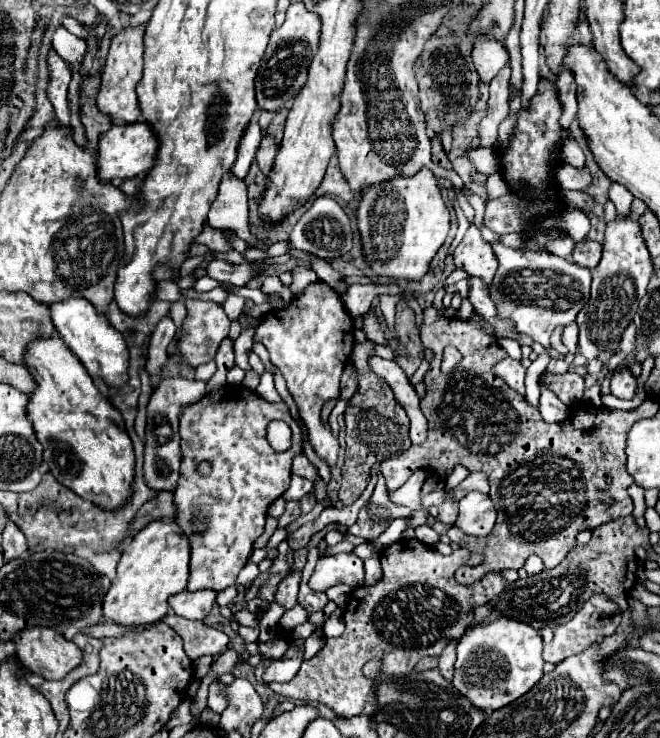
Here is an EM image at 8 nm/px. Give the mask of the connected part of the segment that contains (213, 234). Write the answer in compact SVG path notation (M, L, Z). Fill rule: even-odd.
M208 221L204 223L202 233L200 233L194 241L206 245L206 247L212 249L212 251L232 251L232 245L230 245L230 239L228 239L226 231L224 231L224 229L214 229L214 227L210 227Z

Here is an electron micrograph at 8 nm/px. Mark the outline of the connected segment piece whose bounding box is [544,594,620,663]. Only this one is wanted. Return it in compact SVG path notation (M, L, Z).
M594 595L594 599L586 601L584 607L564 625L558 625L554 629L554 639L544 645L544 661L550 663L560 663L562 659L570 657L570 655L578 655L584 649L588 649L596 637L606 637L612 635L616 631L616 627L620 625L620 611L618 607L614 607L614 603L610 603L610 599L606 599L604 595Z

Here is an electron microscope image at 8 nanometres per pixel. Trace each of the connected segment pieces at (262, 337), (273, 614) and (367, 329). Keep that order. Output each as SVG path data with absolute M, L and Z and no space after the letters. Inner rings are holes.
M322 281L312 283L288 307L272 309L264 315L254 341L264 343L270 351L270 361L282 371L288 391L298 405L298 413L308 427L310 445L316 455L334 469L338 459L338 439L328 425L320 423L320 409L328 399L338 397L340 375L354 349L354 321L344 309L340 295Z
M272 603L266 613L264 613L259 621L259 641L267 642L272 637L275 637L277 629L277 623L282 615L286 612L282 605L278 603Z
M366 313L364 315L364 333L366 333L366 337L370 339L370 341L374 341L374 343L386 343L386 337L384 337L384 333L382 333L382 329L380 329L380 325L378 325L378 319L372 315L372 313Z

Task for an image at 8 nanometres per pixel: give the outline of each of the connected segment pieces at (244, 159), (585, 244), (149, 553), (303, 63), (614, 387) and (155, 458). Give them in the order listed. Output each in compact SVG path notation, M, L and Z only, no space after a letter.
M252 121L246 127L246 131L244 131L244 135L240 139L240 145L238 145L238 157L236 157L236 163L232 167L232 171L234 171L236 177L240 177L240 179L246 177L248 167L250 167L250 163L252 163L258 147L260 147L260 143L262 143L262 137L264 137L264 133L262 133L260 125L256 121Z
M582 241L576 243L574 251L572 251L572 261L586 267L586 269L594 269L600 261L602 255L602 245L596 241Z
M152 521L140 529L118 561L116 583L104 599L104 617L122 625L148 627L168 613L168 597L186 589L190 563L190 539L176 521Z
M302 1L292 3L286 11L286 21L282 27L274 29L270 35L268 49L260 61L260 69L256 75L256 101L260 109L278 111L288 105L298 91L304 87L308 77L308 67L312 63L314 53L320 43L320 15L306 9Z
M622 367L612 375L612 381L610 381L612 395L620 399L634 399L636 389L638 389L638 377L634 377L628 367Z
M164 379L152 393L148 403L148 425L146 425L146 449L144 449L144 477L146 483L156 489L176 489L176 481L180 477L180 431L178 431L178 419L180 411L186 405L198 403L206 395L206 383L204 381L188 381L188 379Z

